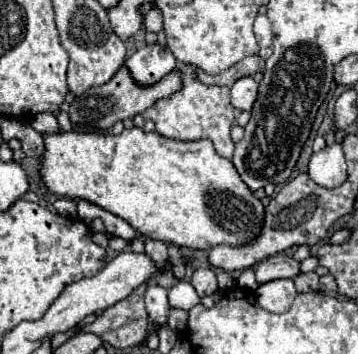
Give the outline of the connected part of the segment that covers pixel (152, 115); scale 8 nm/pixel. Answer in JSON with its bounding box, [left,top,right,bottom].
[144,63,236,157]

